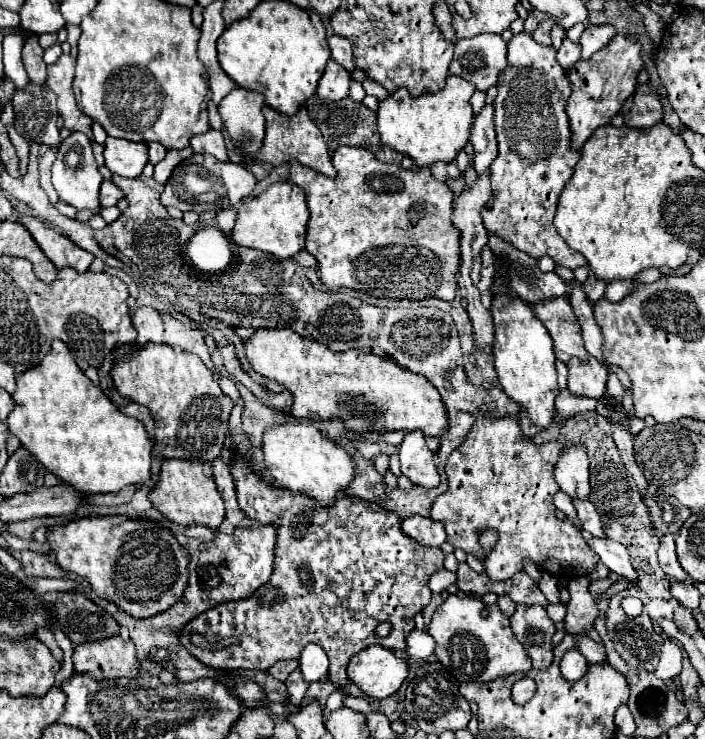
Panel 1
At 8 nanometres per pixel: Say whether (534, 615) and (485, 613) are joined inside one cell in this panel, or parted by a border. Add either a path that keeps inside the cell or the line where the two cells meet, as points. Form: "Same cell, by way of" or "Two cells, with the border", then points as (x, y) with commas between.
Two cells, with the border (509, 617), (515, 637), (531, 658), (532, 669)

